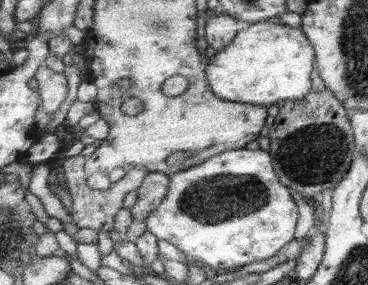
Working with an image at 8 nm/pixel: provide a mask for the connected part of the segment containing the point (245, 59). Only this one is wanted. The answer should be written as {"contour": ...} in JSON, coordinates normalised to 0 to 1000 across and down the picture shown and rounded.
{"contour":[[[717,74],[649,105],[622,161],[584,182],[568,211],[565,274],[595,344],[731,375],[834,340],[851,319],[856,246],[859,165],[821,98]]]}

